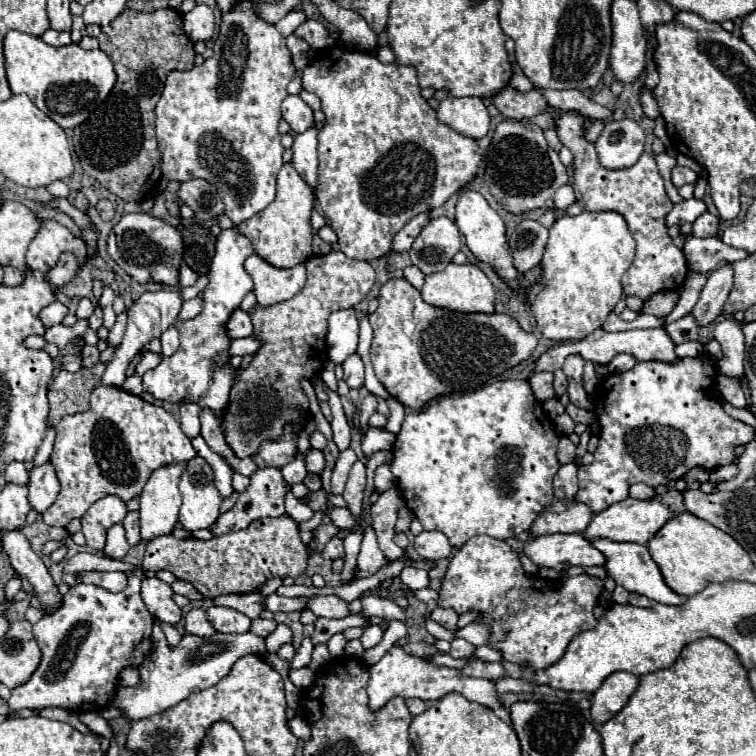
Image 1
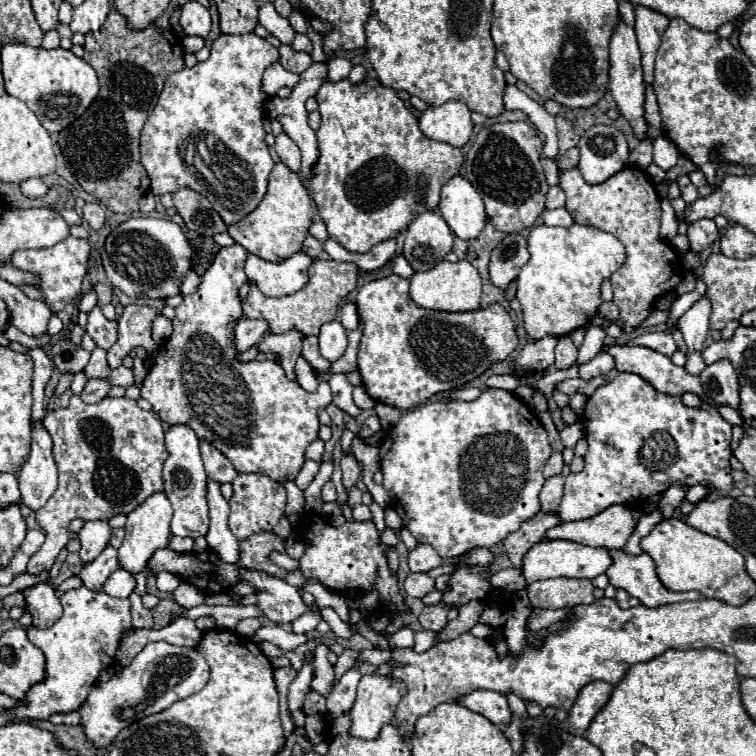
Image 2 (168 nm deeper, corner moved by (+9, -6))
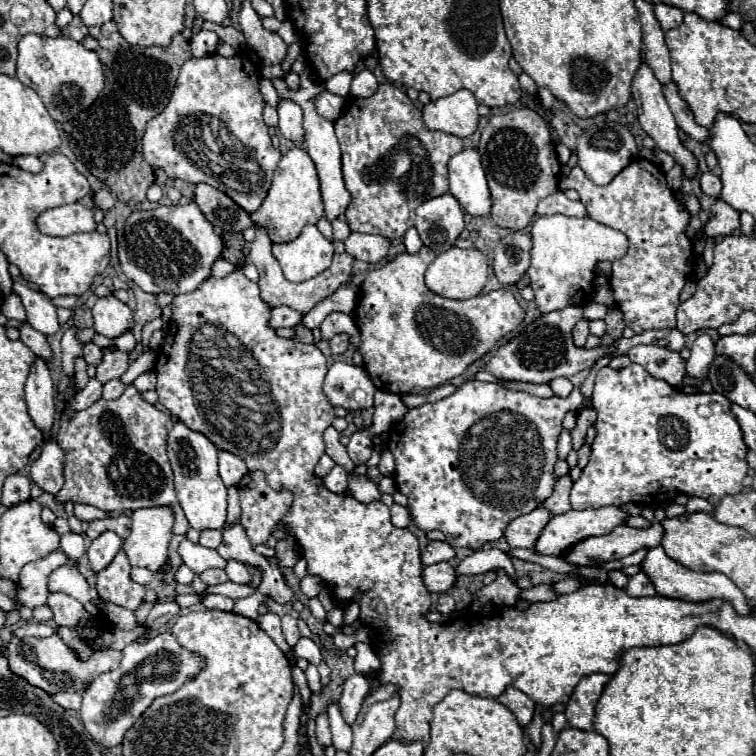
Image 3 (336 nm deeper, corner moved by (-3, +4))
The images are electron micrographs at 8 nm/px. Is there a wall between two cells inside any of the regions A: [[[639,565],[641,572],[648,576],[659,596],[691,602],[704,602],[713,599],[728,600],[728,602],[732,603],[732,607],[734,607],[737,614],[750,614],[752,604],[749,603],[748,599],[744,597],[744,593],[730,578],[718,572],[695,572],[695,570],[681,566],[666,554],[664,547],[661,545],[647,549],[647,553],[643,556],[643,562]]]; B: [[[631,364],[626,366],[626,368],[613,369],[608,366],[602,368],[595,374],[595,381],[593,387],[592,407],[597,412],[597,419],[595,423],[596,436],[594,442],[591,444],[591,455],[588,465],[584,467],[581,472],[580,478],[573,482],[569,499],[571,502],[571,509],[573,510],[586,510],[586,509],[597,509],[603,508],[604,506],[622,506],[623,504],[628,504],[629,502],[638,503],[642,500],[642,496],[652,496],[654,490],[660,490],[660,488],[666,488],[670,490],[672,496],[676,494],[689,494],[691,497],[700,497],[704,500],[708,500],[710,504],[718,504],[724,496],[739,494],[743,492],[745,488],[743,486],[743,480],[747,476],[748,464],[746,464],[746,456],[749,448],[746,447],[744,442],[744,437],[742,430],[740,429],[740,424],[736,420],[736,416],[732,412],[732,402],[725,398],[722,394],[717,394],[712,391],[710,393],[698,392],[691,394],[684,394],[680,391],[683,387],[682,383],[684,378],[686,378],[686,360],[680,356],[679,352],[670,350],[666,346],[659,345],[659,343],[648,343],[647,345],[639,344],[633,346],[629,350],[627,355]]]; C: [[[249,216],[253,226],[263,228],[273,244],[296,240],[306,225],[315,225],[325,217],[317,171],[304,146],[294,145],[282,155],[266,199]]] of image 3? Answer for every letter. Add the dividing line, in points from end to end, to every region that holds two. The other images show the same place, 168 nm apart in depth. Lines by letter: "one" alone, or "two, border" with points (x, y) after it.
A: one
B: two, border (631, 363), (639, 363), (651, 375), (663, 379), (679, 389)
C: one

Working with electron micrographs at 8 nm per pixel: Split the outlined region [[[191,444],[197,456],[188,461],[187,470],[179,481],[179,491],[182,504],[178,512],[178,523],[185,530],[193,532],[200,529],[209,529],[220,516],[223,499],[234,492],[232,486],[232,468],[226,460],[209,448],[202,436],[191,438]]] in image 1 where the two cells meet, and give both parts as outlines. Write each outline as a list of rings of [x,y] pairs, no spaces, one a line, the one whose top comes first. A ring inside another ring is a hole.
[[[198,435],[191,438],[191,444],[195,452],[197,452],[197,455],[205,459],[209,463],[209,466],[211,466],[211,469],[213,469],[217,490],[219,490],[222,498],[227,499],[227,497],[234,492],[231,466],[227,464],[222,456],[219,456],[219,454],[216,454],[209,448],[202,436]]]
[[[199,455],[191,458],[178,488],[182,496],[178,523],[189,532],[209,529],[219,518],[224,499],[217,490],[209,463]]]

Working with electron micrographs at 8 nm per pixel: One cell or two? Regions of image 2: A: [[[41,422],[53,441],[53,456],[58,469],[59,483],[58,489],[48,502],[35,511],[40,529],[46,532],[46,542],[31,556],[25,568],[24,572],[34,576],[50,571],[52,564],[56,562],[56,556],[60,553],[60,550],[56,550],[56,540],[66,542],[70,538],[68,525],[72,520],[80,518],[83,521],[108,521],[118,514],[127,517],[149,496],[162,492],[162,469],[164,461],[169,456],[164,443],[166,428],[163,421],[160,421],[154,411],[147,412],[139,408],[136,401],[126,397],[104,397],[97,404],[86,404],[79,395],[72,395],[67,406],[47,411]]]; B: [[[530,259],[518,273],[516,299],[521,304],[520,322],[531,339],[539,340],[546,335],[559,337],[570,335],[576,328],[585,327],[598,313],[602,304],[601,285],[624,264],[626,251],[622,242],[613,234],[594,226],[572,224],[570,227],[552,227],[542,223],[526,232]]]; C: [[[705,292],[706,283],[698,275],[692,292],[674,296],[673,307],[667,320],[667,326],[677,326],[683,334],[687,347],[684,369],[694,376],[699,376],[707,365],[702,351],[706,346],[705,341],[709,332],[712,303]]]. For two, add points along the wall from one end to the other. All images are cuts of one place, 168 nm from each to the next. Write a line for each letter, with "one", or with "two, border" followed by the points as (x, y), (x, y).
A: one
B: one
C: two, border (704, 295), (676, 321), (676, 325)

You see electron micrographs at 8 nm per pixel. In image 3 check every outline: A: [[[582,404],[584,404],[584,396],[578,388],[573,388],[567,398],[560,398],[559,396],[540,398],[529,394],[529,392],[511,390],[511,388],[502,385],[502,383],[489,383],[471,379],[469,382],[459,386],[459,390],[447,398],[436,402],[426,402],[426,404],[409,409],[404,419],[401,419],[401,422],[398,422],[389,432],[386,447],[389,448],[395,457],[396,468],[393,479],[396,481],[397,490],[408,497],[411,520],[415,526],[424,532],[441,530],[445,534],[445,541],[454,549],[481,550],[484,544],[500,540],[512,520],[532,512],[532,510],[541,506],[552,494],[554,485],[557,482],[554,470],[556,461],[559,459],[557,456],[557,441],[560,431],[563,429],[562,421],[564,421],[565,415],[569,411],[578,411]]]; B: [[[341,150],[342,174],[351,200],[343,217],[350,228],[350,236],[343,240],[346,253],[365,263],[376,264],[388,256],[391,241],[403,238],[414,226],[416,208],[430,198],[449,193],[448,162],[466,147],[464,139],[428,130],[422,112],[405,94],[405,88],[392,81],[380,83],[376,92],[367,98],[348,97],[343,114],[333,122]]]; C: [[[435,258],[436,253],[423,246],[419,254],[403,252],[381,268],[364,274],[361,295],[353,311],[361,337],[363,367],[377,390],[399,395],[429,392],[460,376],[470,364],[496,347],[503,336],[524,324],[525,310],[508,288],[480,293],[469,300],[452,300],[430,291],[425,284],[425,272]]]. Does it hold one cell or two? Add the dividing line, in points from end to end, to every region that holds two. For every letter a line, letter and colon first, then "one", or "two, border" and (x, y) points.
A: one
B: two, border (351, 232), (378, 233), (391, 240)
C: one

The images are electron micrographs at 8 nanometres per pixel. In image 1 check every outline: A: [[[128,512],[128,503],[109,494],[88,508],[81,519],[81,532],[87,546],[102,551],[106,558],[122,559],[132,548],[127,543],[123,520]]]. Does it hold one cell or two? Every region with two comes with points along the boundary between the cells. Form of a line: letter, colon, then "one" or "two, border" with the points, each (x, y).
A: two, border (121, 523), (115, 523), (106, 532), (102, 551)

